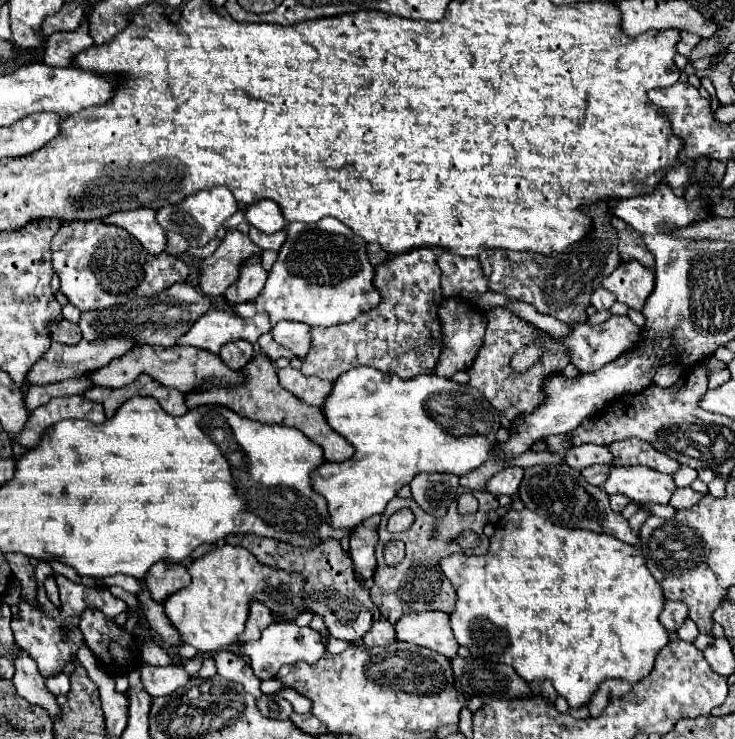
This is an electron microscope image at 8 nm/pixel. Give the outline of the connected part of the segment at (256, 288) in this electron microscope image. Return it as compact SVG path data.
M248 260L240 270L240 278L226 290L226 294L224 294L226 300L232 306L256 300L256 296L260 296L264 284L266 284L266 276L268 274L260 266L260 260Z

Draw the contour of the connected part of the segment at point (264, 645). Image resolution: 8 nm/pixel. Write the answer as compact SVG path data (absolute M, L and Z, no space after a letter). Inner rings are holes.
M272 622L268 628L262 630L260 640L242 644L242 654L250 660L250 666L254 668L256 676L266 680L276 676L284 664L294 664L300 660L308 664L318 662L326 654L326 644L328 644L328 634L322 634L310 626L300 628L296 622Z

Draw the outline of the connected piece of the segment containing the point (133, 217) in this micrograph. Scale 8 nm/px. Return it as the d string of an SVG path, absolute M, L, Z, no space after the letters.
M138 208L130 212L116 212L104 218L106 224L116 224L142 242L146 252L162 254L166 248L166 236L160 224L156 224L156 212L150 208Z

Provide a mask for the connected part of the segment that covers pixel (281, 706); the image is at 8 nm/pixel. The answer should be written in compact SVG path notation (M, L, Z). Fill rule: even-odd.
M262 694L256 700L256 706L262 712L262 716L272 718L272 720L290 720L290 716L294 712L292 704L278 694Z

